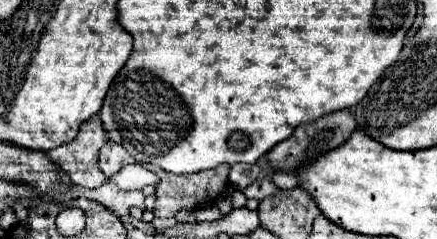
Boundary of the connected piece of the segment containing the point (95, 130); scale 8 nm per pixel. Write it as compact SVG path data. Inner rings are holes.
M93 117L79 129L71 143L49 151L49 157L63 169L71 183L85 189L97 189L107 181L97 163L97 153L105 141L109 139L101 127L101 119Z

